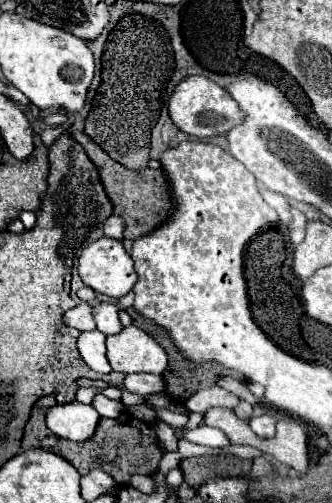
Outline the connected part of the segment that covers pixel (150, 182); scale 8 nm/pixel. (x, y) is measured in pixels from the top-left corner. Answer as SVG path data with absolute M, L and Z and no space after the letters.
M80 130L80 144L84 146L88 158L94 162L94 166L100 172L100 180L106 188L106 196L112 202L112 214L122 216L124 218L124 238L138 238L146 232L150 232L152 228L156 228L160 222L166 220L166 216L170 214L172 202L168 196L168 184L164 180L164 172L152 170L152 168L142 168L142 170L130 170L124 168L122 164L118 164L116 160L112 160L96 142L92 142L82 130Z

